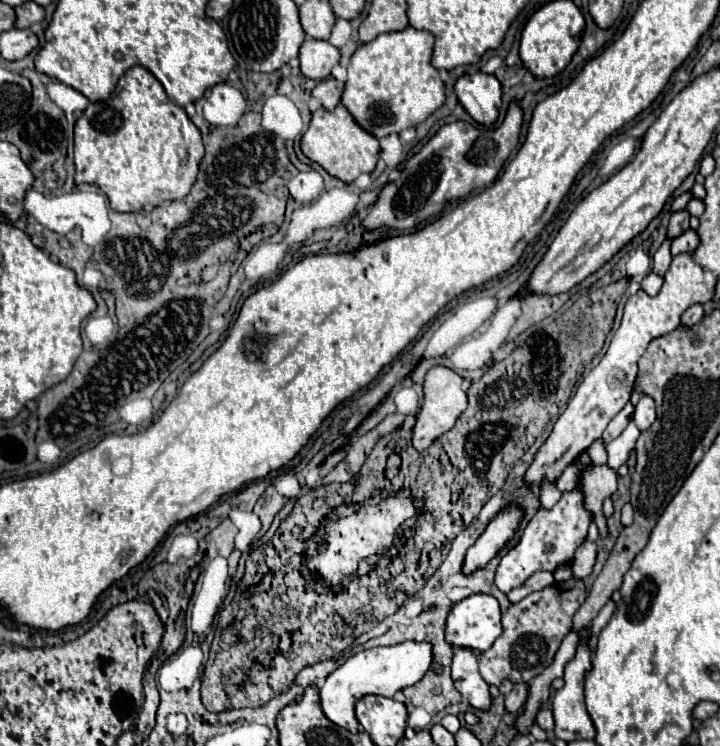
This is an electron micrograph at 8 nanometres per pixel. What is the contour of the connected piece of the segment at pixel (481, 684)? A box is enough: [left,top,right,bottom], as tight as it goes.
[453,648,491,710]

